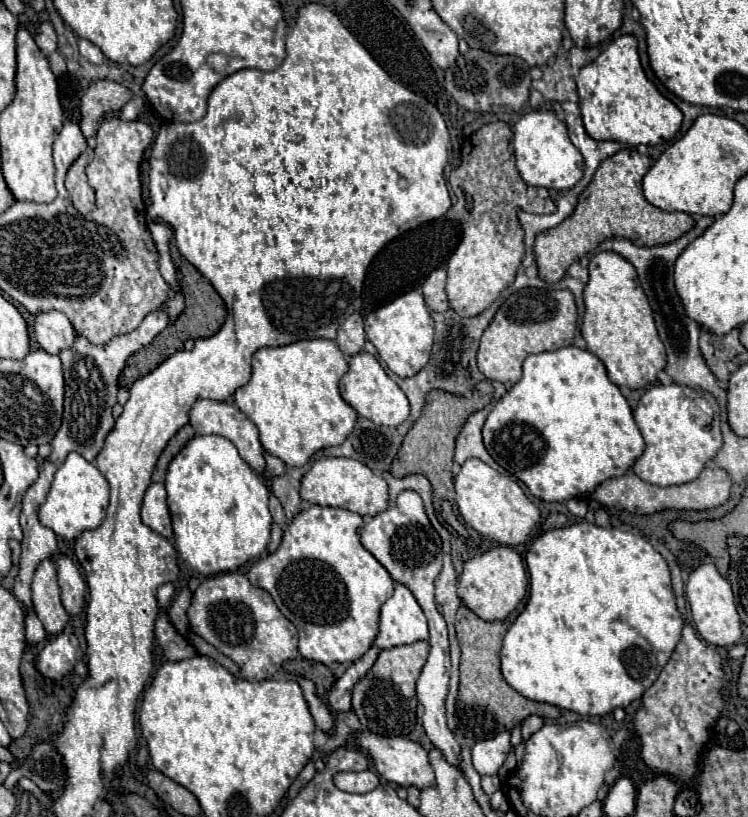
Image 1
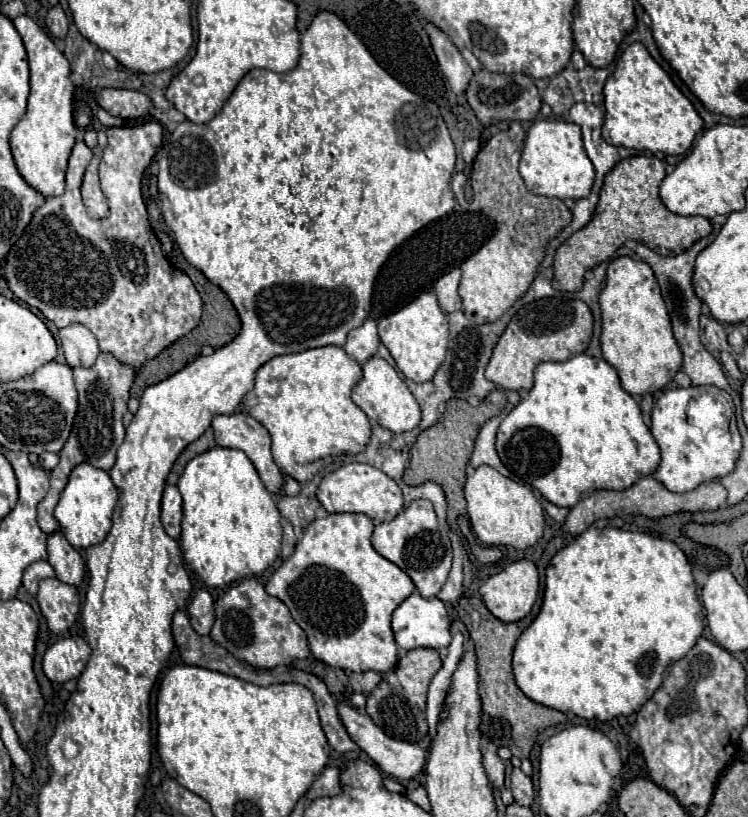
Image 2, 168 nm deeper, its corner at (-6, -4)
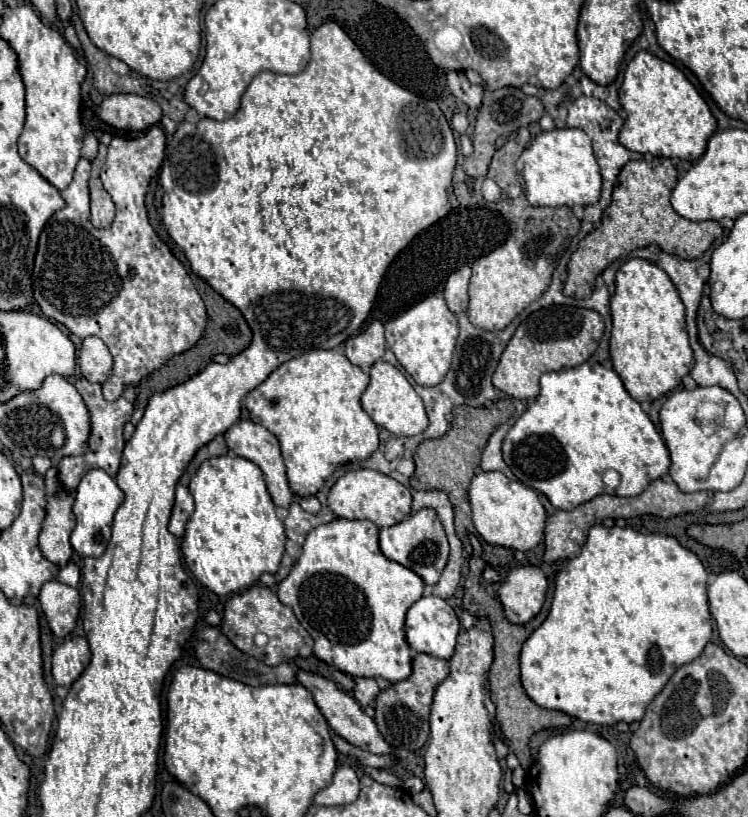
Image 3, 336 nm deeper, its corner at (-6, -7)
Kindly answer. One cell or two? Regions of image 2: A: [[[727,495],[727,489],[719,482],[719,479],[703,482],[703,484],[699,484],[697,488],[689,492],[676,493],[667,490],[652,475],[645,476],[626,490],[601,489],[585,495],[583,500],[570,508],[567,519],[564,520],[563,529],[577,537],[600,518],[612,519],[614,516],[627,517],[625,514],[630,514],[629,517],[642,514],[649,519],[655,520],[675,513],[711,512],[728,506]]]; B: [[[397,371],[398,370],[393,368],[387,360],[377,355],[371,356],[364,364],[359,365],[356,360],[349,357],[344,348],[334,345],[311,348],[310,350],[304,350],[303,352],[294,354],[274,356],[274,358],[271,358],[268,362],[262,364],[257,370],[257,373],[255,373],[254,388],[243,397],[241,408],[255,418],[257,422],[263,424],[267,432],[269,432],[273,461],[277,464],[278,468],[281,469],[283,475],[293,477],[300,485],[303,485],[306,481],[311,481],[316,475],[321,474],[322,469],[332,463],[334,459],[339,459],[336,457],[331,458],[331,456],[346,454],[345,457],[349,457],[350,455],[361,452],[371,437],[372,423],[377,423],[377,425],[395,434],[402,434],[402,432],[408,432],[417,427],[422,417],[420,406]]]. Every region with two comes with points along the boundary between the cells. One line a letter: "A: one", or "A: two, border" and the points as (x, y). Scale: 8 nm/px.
A: one
B: two, border (362, 365), (361, 376), (351, 389), (351, 399), (372, 422)

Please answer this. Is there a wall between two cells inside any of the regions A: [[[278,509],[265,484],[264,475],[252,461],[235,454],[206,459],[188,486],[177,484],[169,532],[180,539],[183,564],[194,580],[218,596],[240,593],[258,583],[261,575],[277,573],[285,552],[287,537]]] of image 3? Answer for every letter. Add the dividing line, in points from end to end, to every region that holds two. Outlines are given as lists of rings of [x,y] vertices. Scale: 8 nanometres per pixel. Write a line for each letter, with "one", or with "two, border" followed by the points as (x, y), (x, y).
A: two, border (188, 486), (194, 508), (185, 524), (180, 540)

